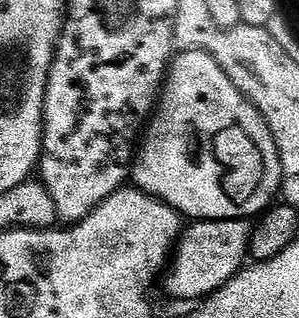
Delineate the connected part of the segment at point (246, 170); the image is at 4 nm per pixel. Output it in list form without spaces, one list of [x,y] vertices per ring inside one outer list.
[[[182,51],[173,58],[168,73],[164,76],[164,86],[160,92],[158,106],[147,120],[146,130],[139,140],[138,150],[135,152],[130,172],[130,179],[139,190],[154,196],[155,199],[161,199],[163,203],[180,212],[181,216],[187,217],[192,221],[203,221],[205,219],[251,220],[273,206],[275,199],[272,198],[275,195],[277,198],[282,191],[280,154],[276,148],[274,137],[268,128],[268,122],[261,117],[259,109],[238,90],[234,85],[234,81],[230,81],[230,77],[226,77],[222,65],[218,65],[218,61],[214,61],[214,57],[210,57],[204,51]]]

